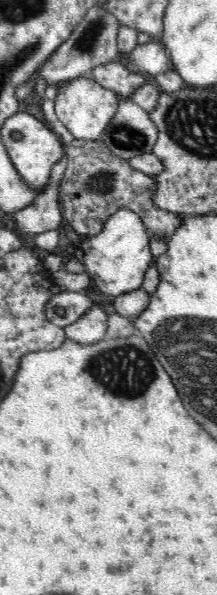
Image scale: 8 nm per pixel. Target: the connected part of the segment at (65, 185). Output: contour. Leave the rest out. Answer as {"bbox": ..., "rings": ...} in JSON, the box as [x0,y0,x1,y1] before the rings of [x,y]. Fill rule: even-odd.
{"bbox":[59,139,181,238],"rings":[[[73,139],[65,145],[67,167],[63,180],[59,182],[59,204],[63,220],[79,235],[99,234],[109,214],[119,208],[136,212],[144,222],[150,237],[171,238],[181,226],[181,216],[160,209],[151,199],[151,190],[157,188],[152,175],[145,174],[131,166],[127,159],[113,154],[102,142]]]}

